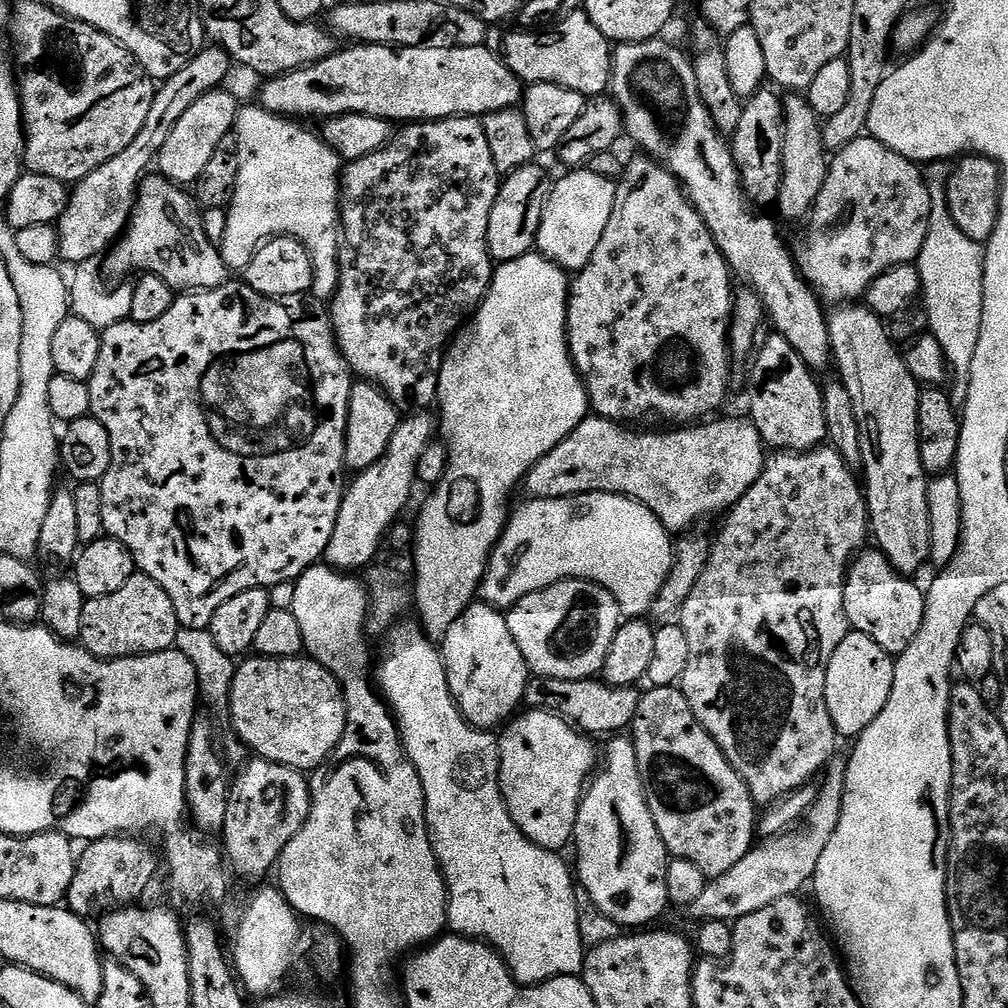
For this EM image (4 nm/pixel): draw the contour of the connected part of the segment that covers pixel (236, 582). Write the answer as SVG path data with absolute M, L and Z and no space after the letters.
M245 282L232 283L177 295L170 310L166 310L158 322L136 324L127 319L103 329L94 374L86 382L90 390L91 415L102 422L106 434L110 434L110 466L98 482L102 490L104 531L130 550L139 571L154 578L154 582L170 594L180 627L194 630L208 629L218 606L230 602L234 594L294 582L306 569L313 567L323 557L326 546L330 546L334 522L338 522L338 510L346 491L346 422L354 373L336 344L331 315L327 311L311 312L308 308L288 309L287 303L262 295Z

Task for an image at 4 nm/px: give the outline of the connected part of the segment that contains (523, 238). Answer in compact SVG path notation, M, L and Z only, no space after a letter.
M533 162L518 170L507 173L503 177L498 198L490 210L490 230L488 231L488 253L493 261L503 262L522 258L533 251L538 234L538 226L542 222L542 210L548 200L550 179L544 168Z

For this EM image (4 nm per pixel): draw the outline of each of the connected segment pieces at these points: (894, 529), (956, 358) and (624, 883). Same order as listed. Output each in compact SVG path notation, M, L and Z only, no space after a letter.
M848 302L845 303L843 306L833 307L831 311L827 313L826 319L828 321L828 333L830 334L830 346L832 347L832 359L834 361L834 368L837 368L837 370L840 371L837 372L838 379L840 379L840 381L846 386L846 390L850 390L850 399L852 399L854 402L854 414L856 415L856 417L858 417L858 434L862 434L862 487L864 489L864 499L868 502L868 522L870 525L871 539L873 541L876 539L875 547L878 549L879 552L882 553L883 556L885 556L887 560L890 561L891 564L895 566L895 568L897 568L898 571L903 572L905 574L916 574L912 572L918 571L924 563L927 565L932 554L932 543L930 542L930 502L928 501L928 485L930 483L930 480L924 471L924 467L922 466L922 454L920 453L920 439L918 438L918 398L920 397L920 393L922 391L921 385L917 384L916 379L914 379L910 374L910 370L906 366L906 362L904 361L901 349L896 349L899 347L897 341L893 340L890 335L889 325L884 325L887 323L885 323L882 317L880 317L878 314L874 314L873 312L871 312L870 309L863 303Z
M933 162L926 168L932 212L928 215L928 233L920 251L918 267L926 328L931 336L938 338L938 346L942 346L946 354L948 367L954 370L956 389L951 389L950 395L953 401L960 402L968 394L968 371L972 368L974 350L978 350L978 338L982 330L984 248L978 242L966 238L966 234L954 226L954 218L950 218L946 198L949 171L949 165L944 162Z
M620 734L615 738L609 739L607 744L608 749L606 749L605 752L603 749L602 752L602 767L591 777L584 795L580 797L580 809L576 815L576 830L574 833L574 848L576 844L576 864L574 860L574 868L578 873L579 887L582 887L589 892L590 898L592 898L594 903L597 904L599 910L602 910L604 914L608 915L609 918L613 919L614 922L620 924L625 929L640 930L645 926L651 925L648 923L650 923L651 920L658 919L659 916L663 914L664 908L667 909L669 907L668 895L666 894L666 870L668 869L670 853L668 848L662 842L662 834L658 834L658 826L654 826L654 818L650 814L648 799L644 797L644 783L640 777L640 763L636 760L636 751L634 750L631 739L629 739L627 735Z

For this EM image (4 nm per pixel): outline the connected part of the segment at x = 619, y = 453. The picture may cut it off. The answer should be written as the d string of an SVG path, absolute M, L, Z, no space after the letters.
M589 414L563 442L554 446L550 454L543 456L528 471L527 495L537 500L580 496L583 492L609 492L615 496L629 496L631 500L645 504L669 533L687 533L691 524L715 512L731 510L746 494L746 490L758 482L766 463L765 442L752 425L751 419L739 420L736 416L728 416L725 420L716 419L720 418L712 418L695 426L684 426L679 430L668 430L672 432L664 432L659 436L656 432L631 432L628 429L631 427L623 423Z

